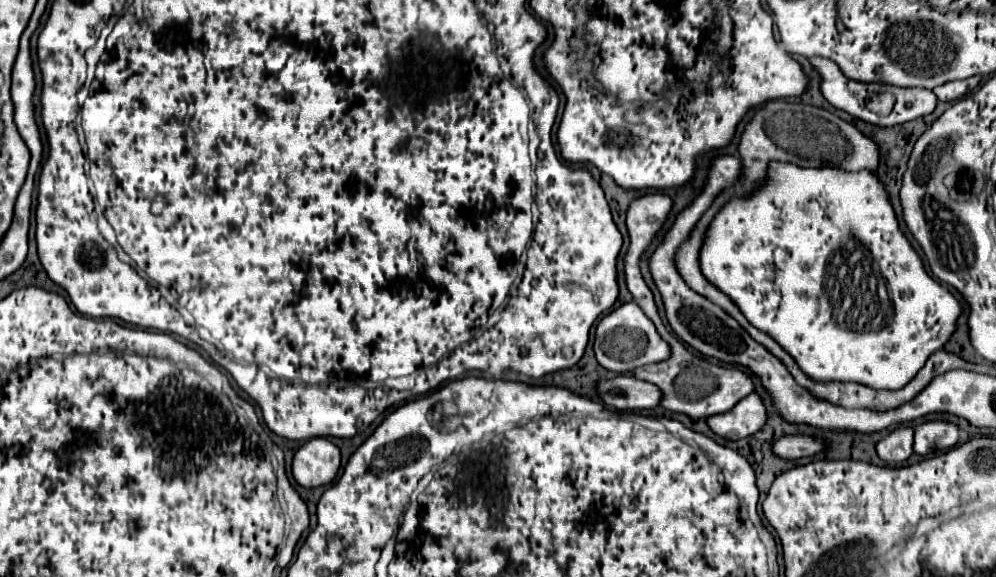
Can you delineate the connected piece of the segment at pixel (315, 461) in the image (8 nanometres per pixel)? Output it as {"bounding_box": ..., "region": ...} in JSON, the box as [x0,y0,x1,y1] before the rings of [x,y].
{"bounding_box":[292,438,340,488],"region":[[[312,438],[292,460],[292,476],[302,488],[330,484],[340,470],[340,450],[326,438]]]}

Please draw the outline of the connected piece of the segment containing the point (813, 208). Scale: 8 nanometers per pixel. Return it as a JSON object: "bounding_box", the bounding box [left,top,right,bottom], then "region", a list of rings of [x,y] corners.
{"bounding_box":[700,162,962,390],"region":[[[784,162],[768,164],[768,180],[764,180],[764,184],[760,184],[752,194],[726,202],[708,224],[706,238],[700,248],[700,270],[710,284],[716,284],[716,288],[720,288],[740,308],[754,328],[772,336],[796,360],[800,370],[816,382],[860,382],[872,390],[900,390],[918,374],[928,356],[944,348],[944,344],[952,338],[956,322],[962,314],[960,300],[932,276],[928,276],[922,258],[902,234],[890,204],[890,196],[880,178],[874,172],[864,170],[844,172],[840,168],[800,168]]]}

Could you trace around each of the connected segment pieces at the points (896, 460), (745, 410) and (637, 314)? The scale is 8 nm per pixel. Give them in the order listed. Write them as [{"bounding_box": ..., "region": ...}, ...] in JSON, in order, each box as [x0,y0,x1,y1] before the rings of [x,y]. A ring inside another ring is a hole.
[{"bounding_box":[876,428,914,464],"region":[[[898,428],[884,440],[880,440],[876,446],[880,460],[884,460],[886,464],[902,464],[904,460],[908,460],[912,456],[912,434],[914,432],[910,428]]]},{"bounding_box":[706,392,766,440],"region":[[[752,392],[744,400],[740,400],[736,408],[716,416],[708,416],[706,424],[720,438],[726,440],[748,438],[766,424],[766,406],[762,404],[760,396]]]},{"bounding_box":[594,302,670,374],"region":[[[626,302],[618,306],[610,314],[606,314],[596,326],[596,334],[594,334],[596,360],[600,366],[616,374],[630,374],[638,366],[654,364],[658,360],[662,362],[668,358],[668,352],[670,352],[668,344],[658,336],[652,320],[644,312],[640,312],[638,304]]]}]

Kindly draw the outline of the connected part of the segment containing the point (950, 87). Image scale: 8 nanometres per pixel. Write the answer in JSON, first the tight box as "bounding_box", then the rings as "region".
{"bounding_box":[934,76,980,102],"region":[[[972,76],[972,78],[966,78],[966,80],[954,80],[954,82],[946,82],[942,86],[936,86],[934,88],[934,94],[938,96],[938,100],[942,102],[952,102],[952,100],[958,100],[966,94],[970,94],[980,82],[980,76]]]}

